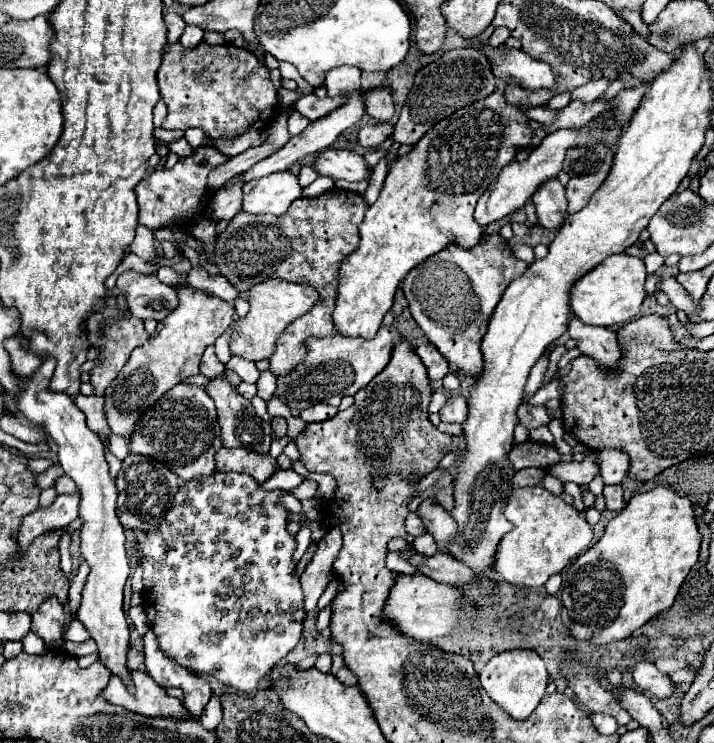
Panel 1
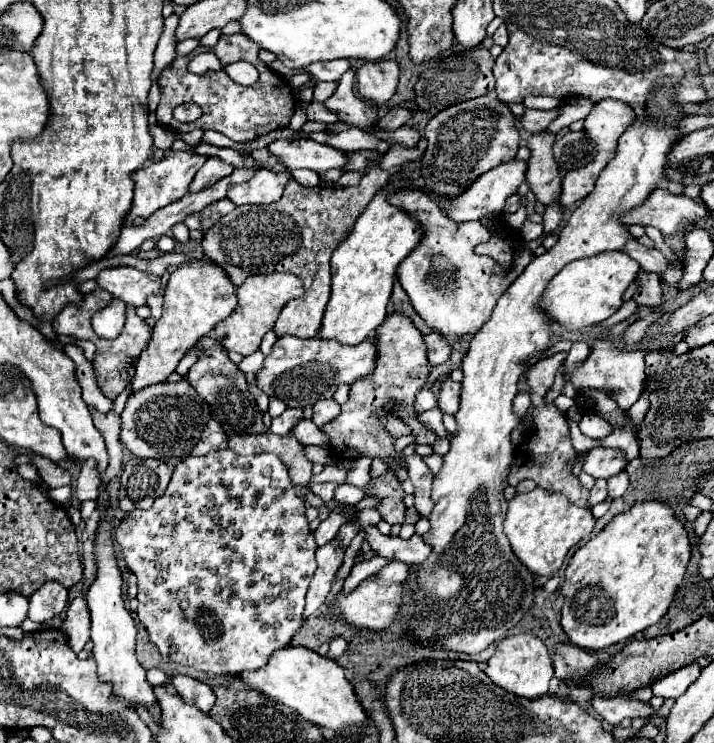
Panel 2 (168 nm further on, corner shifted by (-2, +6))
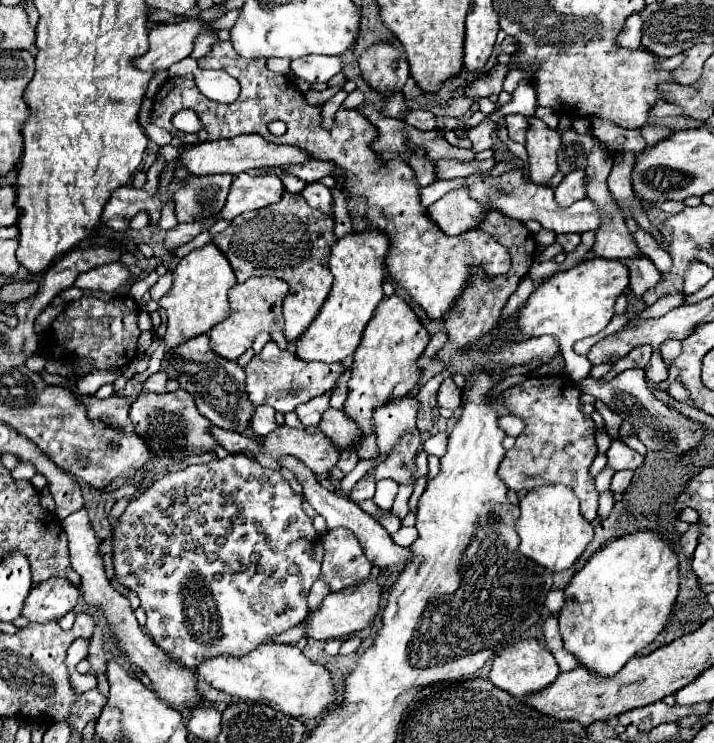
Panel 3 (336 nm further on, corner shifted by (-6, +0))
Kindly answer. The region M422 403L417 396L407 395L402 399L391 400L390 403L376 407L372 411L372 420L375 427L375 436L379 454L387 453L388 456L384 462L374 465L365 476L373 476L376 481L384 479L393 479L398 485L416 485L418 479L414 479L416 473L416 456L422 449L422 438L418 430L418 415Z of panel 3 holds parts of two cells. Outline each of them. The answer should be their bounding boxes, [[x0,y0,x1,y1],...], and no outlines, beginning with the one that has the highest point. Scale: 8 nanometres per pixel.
[[372,394,421,454],[365,432,422,485]]

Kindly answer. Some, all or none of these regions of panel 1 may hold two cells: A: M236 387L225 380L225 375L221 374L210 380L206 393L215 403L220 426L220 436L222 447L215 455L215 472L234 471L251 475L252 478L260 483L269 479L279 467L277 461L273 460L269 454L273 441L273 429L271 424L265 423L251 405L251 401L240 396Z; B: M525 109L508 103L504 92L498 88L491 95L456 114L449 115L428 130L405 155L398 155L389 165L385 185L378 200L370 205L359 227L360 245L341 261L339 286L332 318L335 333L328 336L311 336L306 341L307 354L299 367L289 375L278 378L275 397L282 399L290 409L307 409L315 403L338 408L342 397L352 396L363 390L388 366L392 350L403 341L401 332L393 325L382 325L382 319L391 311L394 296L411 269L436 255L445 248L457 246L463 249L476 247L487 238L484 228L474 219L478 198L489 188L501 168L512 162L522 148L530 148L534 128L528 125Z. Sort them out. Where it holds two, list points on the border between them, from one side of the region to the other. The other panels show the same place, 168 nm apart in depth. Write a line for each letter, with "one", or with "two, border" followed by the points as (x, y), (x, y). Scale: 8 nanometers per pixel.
A: two, border (222, 446), (228, 448), (242, 447), (260, 454), (268, 454)
B: two, border (382, 325), (373, 336), (368, 338), (335, 332)

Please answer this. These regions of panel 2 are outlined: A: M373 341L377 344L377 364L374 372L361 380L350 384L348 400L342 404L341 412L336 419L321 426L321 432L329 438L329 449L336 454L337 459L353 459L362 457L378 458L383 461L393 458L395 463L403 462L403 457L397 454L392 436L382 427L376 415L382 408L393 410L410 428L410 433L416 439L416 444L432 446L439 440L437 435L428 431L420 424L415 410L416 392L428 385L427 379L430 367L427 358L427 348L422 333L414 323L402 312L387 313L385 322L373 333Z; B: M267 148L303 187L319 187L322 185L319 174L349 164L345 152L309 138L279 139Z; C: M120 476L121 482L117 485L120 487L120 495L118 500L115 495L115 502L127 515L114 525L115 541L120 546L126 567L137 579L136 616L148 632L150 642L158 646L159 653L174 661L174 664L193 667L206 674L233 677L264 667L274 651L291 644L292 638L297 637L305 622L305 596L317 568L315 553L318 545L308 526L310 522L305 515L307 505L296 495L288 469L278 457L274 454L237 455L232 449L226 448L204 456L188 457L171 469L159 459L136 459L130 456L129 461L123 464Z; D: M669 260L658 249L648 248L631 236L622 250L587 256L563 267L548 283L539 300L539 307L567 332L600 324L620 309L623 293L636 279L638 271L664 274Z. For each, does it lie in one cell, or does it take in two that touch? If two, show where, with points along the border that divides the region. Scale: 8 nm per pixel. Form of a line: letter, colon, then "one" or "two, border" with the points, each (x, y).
A: one
B: two, border (291, 172), (295, 169), (308, 169), (319, 173)
C: two, border (172, 469), (165, 488), (147, 508), (134, 508), (127, 513)
D: two, border (621, 250), (633, 258), (641, 269)

